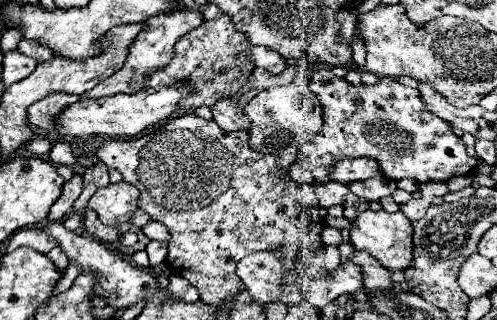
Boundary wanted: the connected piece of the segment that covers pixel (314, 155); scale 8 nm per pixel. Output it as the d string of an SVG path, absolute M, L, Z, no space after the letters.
M343 78L329 82L313 80L311 90L323 106L323 126L311 142L299 148L295 162L307 170L333 166L341 158L373 158L387 178L411 178L423 184L467 176L479 164L479 158L467 154L463 140L453 134L451 124L427 110L419 90L397 80L385 78L385 82L375 86L353 86Z

